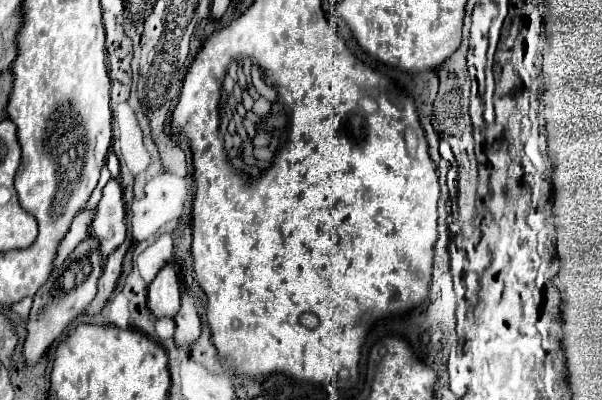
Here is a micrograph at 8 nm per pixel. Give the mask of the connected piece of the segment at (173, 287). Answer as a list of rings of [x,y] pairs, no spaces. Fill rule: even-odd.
[[[169,262],[159,270],[155,280],[149,286],[147,306],[155,318],[175,318],[181,308],[181,282],[175,262]]]

